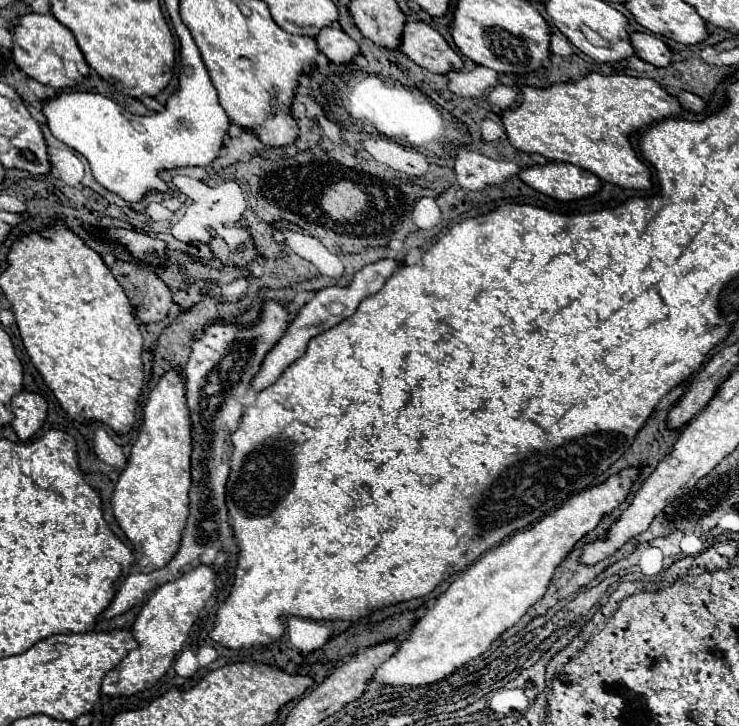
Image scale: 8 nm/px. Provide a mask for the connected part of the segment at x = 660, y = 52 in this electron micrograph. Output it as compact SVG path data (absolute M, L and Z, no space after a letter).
M632 32L630 42L632 42L632 48L638 58L642 58L654 66L670 64L670 48L660 38L650 36L650 32Z

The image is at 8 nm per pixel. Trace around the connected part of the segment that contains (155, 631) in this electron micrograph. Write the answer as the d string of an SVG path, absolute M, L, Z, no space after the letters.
M204 564L186 572L182 578L160 586L144 604L142 612L138 614L132 626L134 638L138 640L138 648L130 650L126 658L112 672L104 676L102 694L132 696L156 684L156 680L166 674L166 670L172 666L174 658L186 644L192 624L204 610L204 604L214 594L214 590L216 590L216 572L212 566L204 566Z

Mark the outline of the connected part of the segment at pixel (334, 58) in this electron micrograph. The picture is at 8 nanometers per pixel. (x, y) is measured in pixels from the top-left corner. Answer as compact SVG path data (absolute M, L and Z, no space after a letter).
M326 26L320 30L320 34L314 38L318 44L318 50L334 64L350 62L358 52L358 44L338 26Z

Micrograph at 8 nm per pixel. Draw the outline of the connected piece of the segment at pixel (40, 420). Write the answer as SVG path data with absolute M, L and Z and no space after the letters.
M20 392L12 398L12 412L14 412L14 430L22 442L30 440L46 420L46 398L34 392Z

